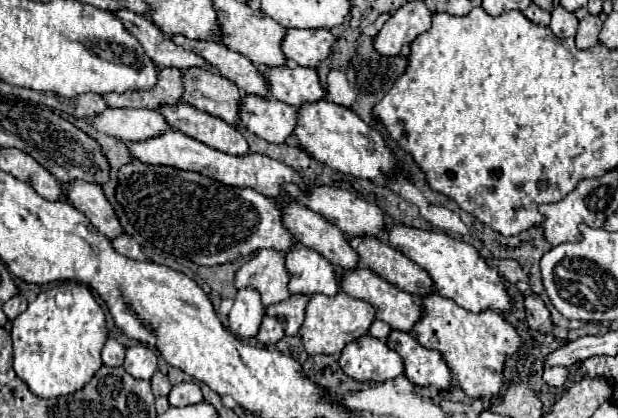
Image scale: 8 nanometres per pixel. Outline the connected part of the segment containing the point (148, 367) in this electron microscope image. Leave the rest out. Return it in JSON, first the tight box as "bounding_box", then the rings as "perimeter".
{"bounding_box":[125,344,157,380],"perimeter":[[[143,344],[127,348],[127,358],[125,358],[125,370],[141,380],[151,380],[151,376],[157,370],[157,356],[153,350],[149,350]]]}

